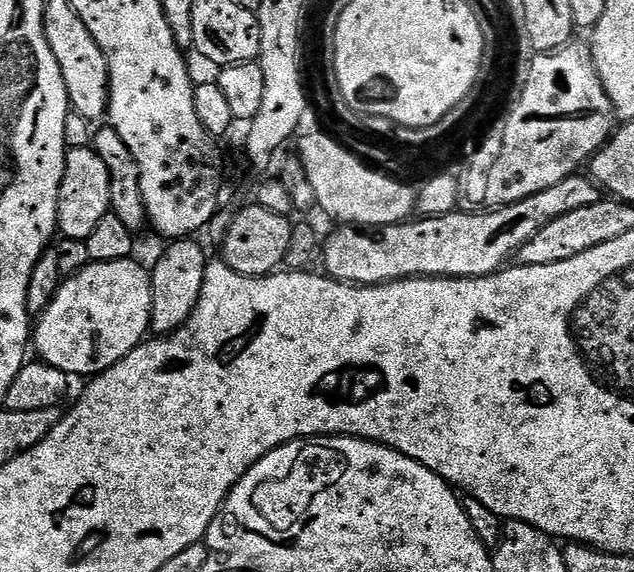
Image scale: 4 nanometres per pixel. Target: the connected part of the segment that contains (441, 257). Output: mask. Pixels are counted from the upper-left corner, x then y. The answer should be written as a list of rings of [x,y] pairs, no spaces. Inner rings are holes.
[[[579,172],[560,180],[560,184],[552,184],[552,188],[544,188],[544,192],[536,192],[536,196],[496,210],[422,216],[419,222],[407,220],[397,226],[363,228],[342,224],[327,238],[325,235],[320,262],[326,265],[329,277],[349,286],[379,286],[404,278],[483,278],[503,269],[544,224],[552,224],[556,216],[568,216],[568,212],[588,208],[603,198],[594,179]]]

